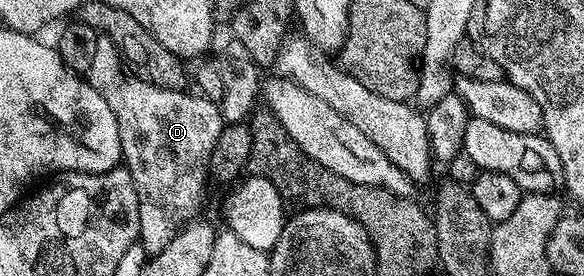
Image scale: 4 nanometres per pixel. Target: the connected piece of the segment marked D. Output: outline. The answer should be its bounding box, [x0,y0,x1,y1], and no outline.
[87,35,223,255]

